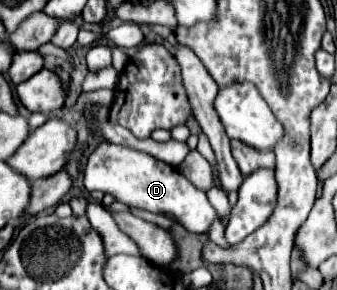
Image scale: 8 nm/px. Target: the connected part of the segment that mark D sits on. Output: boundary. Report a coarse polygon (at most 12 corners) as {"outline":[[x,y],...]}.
{"outline":[[103,141],[87,191],[207,233],[219,213],[177,167]]}

